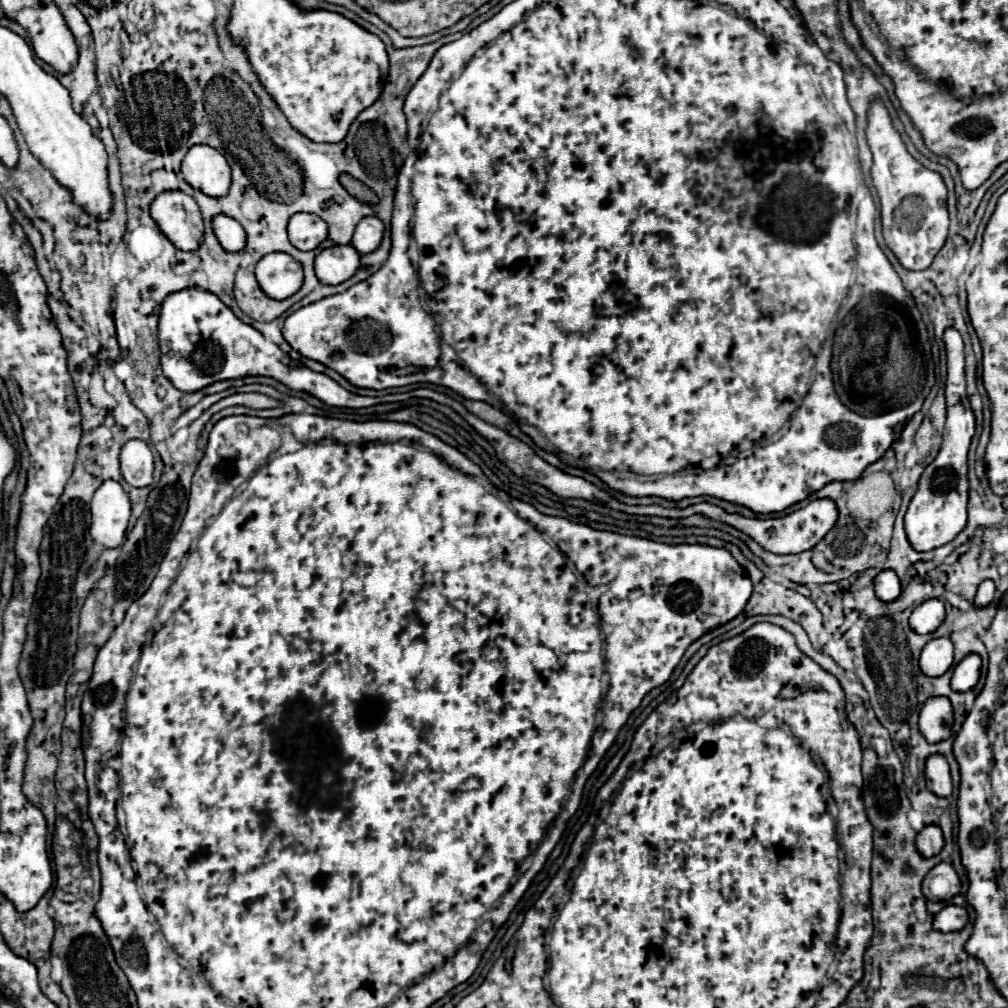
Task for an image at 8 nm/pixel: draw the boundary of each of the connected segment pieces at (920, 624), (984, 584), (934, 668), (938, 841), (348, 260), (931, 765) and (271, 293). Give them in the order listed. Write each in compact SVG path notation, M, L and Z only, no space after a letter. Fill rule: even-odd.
M926 600L912 610L910 628L918 634L932 634L944 622L944 604L940 600Z
M990 578L982 580L980 586L978 586L978 592L976 592L976 598L974 598L974 606L984 608L984 606L992 604L994 598L996 598L996 586L994 586L994 582Z
M932 638L920 654L920 670L926 676L940 676L952 666L952 642L950 638Z
M934 824L924 826L918 836L916 836L916 848L924 858L936 856L942 848L944 848L944 838L942 838L942 830Z
M350 244L326 248L316 256L314 262L318 280L322 284L332 284L332 286L354 276L358 266L360 266L360 254Z
M934 754L926 760L926 784L928 790L934 792L936 796L950 796L952 794L952 778L950 778L950 768L948 762L942 754Z
M284 252L266 254L256 264L256 280L262 292L272 300L284 300L296 294L302 286L302 266Z

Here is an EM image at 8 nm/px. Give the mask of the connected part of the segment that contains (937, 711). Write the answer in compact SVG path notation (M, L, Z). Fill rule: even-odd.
M934 696L926 700L920 712L920 732L930 744L946 740L950 736L952 722L952 704L946 696Z

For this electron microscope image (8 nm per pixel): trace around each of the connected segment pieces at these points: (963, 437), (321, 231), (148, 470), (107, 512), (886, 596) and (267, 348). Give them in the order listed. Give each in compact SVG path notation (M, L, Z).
M946 328L944 332L944 344L946 344L946 360L948 360L948 380L946 380L946 426L944 426L944 438L942 448L932 464L926 466L920 478L920 486L908 506L908 512L904 516L906 536L914 550L926 552L934 550L938 546L944 546L952 542L966 526L968 520L968 448L970 440L974 436L974 414L968 402L966 394L966 382L964 382L964 344L962 336L954 328Z
M294 214L288 224L288 238L298 250L314 250L328 236L328 224L318 214Z
M128 440L120 450L122 476L130 486L148 486L152 482L152 452L142 440Z
M106 480L94 492L90 512L92 540L104 548L118 548L124 542L130 520L130 500L124 488L116 480Z
M882 570L876 578L874 578L874 592L880 600L890 602L896 600L900 596L900 580L896 576L894 570Z
M186 288L172 292L162 302L160 324L160 364L164 376L182 392L196 392L218 380L232 380L244 376L270 376L290 390L300 390L316 396L328 406L364 408L386 402L388 398L353 394L336 384L330 376L314 372L304 364L292 360L276 344L266 340L256 328L244 324L236 314L212 292Z

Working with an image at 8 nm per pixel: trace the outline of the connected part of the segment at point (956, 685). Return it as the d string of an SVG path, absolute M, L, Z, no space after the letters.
M966 654L956 666L954 666L954 676L952 676L952 688L954 690L970 690L980 676L980 656L978 654Z

